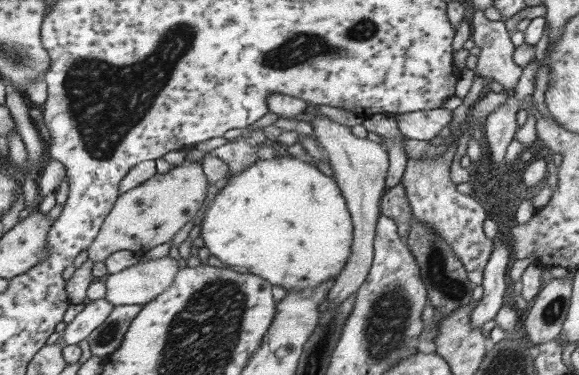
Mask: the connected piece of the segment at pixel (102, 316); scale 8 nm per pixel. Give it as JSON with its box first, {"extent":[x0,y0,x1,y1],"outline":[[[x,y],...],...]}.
{"extent":[61,298,114,345],"outline":[[[105,298],[93,300],[81,311],[61,334],[63,345],[78,345],[87,340],[93,330],[97,330],[113,312],[114,306]]]}

